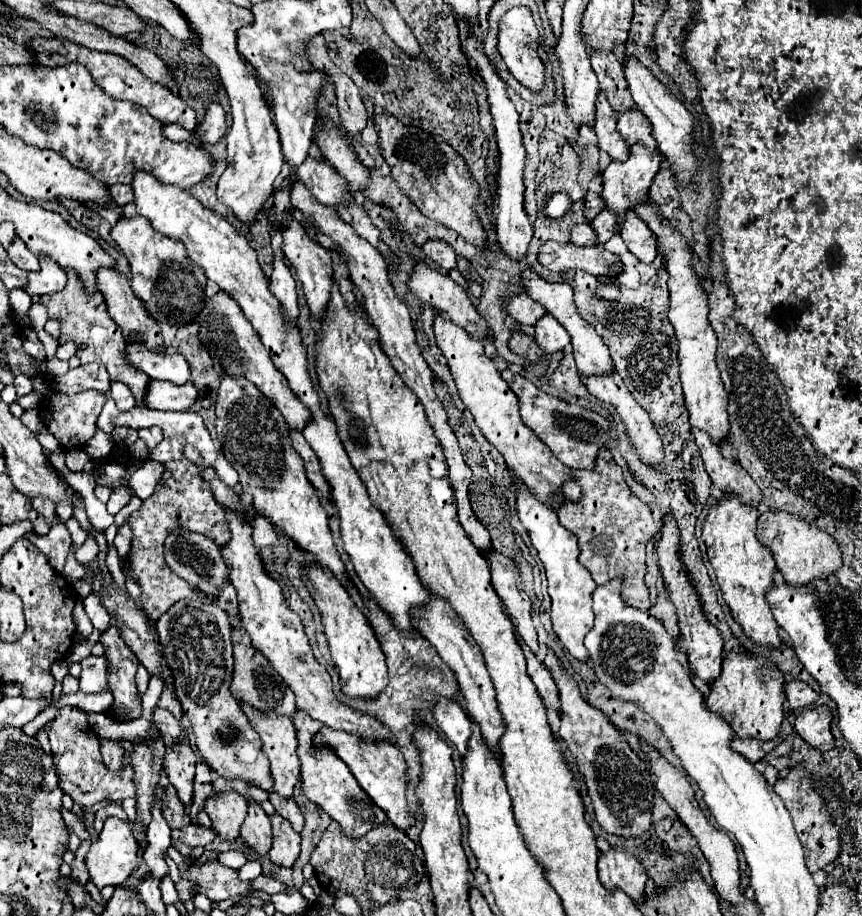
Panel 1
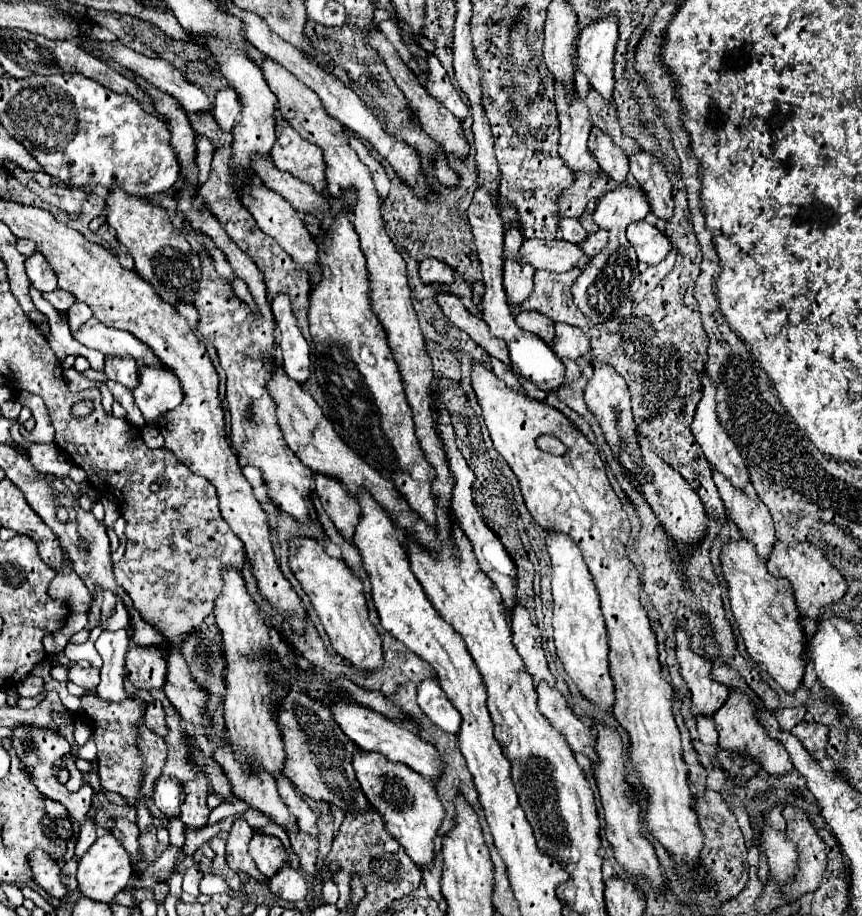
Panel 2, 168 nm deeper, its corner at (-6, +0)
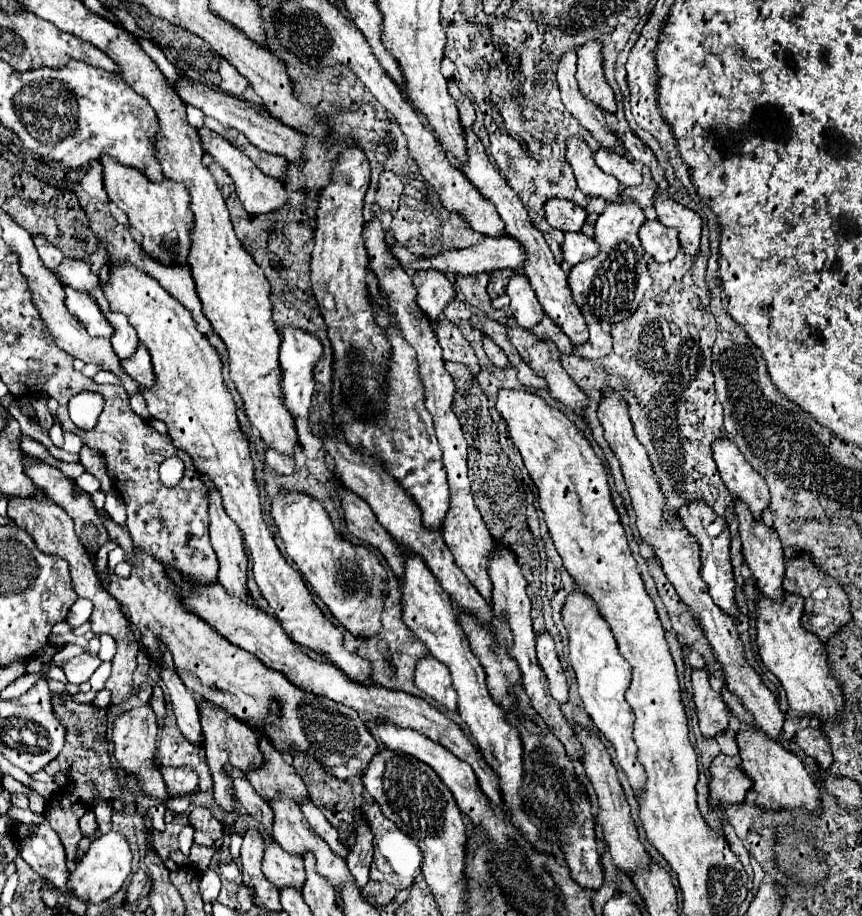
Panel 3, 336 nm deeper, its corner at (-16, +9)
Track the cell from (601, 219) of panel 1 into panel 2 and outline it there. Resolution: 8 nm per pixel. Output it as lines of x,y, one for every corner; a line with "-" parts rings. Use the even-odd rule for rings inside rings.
598,230
598,232
594,232
594,234
590,234
584,242
580,242
578,244
578,248
584,252
584,256
588,256
588,258
592,258
594,254
598,254
604,246
606,246
606,230

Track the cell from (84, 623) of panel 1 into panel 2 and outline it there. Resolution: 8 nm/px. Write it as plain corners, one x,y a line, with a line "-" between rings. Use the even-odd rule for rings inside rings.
76,664
70,666
68,670
68,680
82,686
82,688
92,688
92,686
98,686
100,682
100,672
96,668
80,668

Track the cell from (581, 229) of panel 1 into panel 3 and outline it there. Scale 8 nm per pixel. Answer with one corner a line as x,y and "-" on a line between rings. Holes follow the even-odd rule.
552,199
544,209
548,223
562,231
580,231
586,221
586,211
566,199

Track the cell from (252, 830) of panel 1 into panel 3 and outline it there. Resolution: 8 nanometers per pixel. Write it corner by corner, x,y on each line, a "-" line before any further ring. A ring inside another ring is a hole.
270,841
264,849
264,861
262,861
264,875
268,881
272,881
278,889
282,887
298,887
304,885
304,863
300,855
288,853
276,845
276,841

